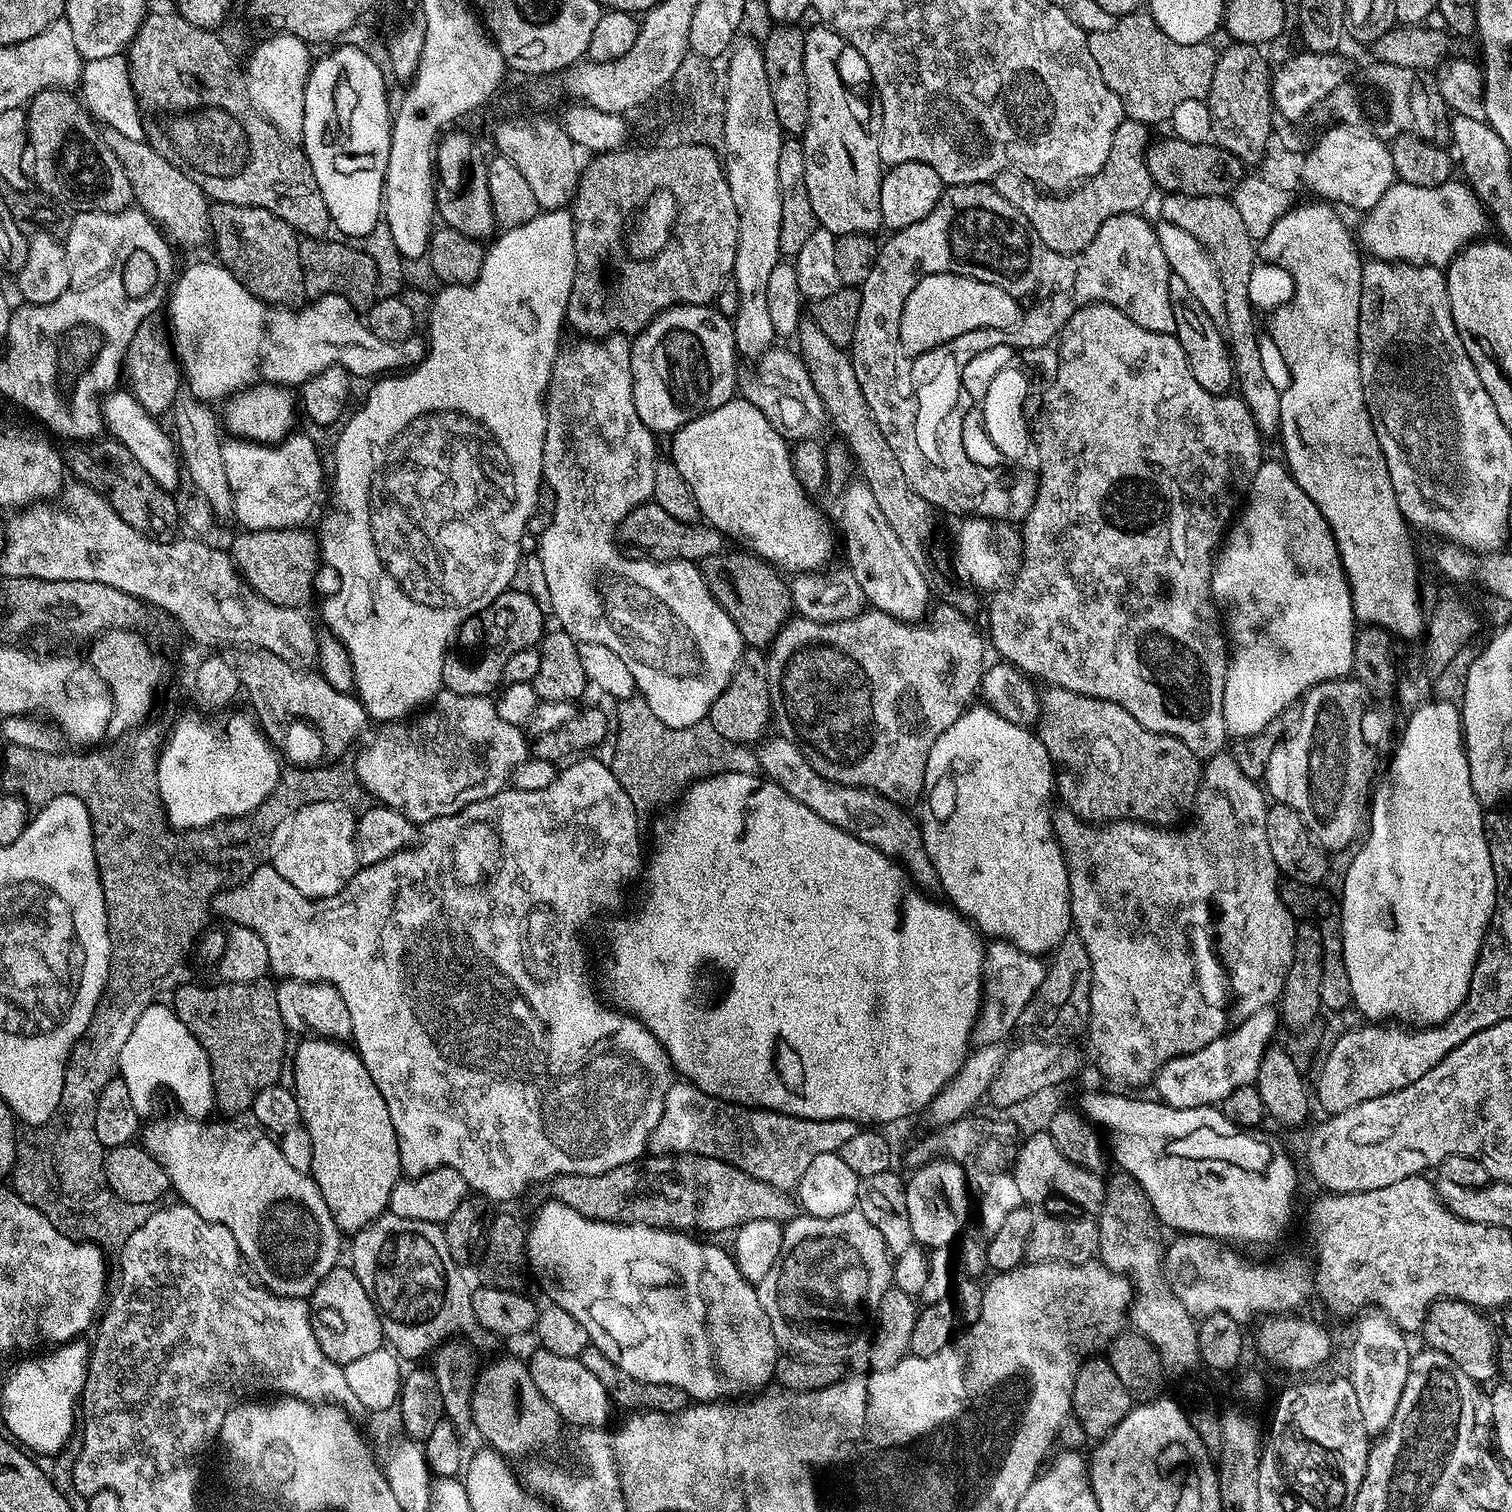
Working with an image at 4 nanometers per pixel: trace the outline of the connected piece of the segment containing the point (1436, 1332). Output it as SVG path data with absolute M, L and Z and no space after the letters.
M1443 1298L1432 1305L1424 1318L1422 1337L1424 1344L1454 1358L1458 1366L1474 1382L1497 1379L1498 1376L1498 1344L1496 1348L1496 1332L1481 1309L1475 1308L1461 1300L1445 1300Z

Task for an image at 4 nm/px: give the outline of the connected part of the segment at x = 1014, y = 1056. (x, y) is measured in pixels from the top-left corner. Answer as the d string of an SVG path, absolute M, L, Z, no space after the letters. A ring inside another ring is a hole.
M1024 1038L1021 1044L1012 1044L1007 1056L1004 1057L1002 1066L992 1079L992 1085L988 1088L987 1099L993 1100L1000 1107L1006 1110L1014 1106L1016 1102L1029 1098L1030 1094L1037 1093L1042 1087L1062 1086L1066 1080L1074 1076L1079 1077L1085 1067L1080 1052L1072 1044L1059 1044L1056 1038Z

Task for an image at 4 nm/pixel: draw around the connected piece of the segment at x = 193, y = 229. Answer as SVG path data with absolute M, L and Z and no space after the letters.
M109 131L106 139L110 151L116 155L118 162L122 162L126 178L130 178L132 198L140 211L151 216L173 241L176 239L188 248L200 248L204 243L207 245L212 220L208 216L210 201L204 191L178 166L167 161L147 139L135 140L114 131Z

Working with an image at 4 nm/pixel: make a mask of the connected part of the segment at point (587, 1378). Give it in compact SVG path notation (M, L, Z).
M537 1347L532 1360L527 1361L530 1378L534 1378L534 1386L542 1390L542 1398L558 1410L561 1421L576 1424L581 1428L603 1428L609 1423L608 1415L614 1412L612 1399L606 1394L602 1382L582 1366L579 1358L562 1358L562 1354L554 1354L550 1350Z

